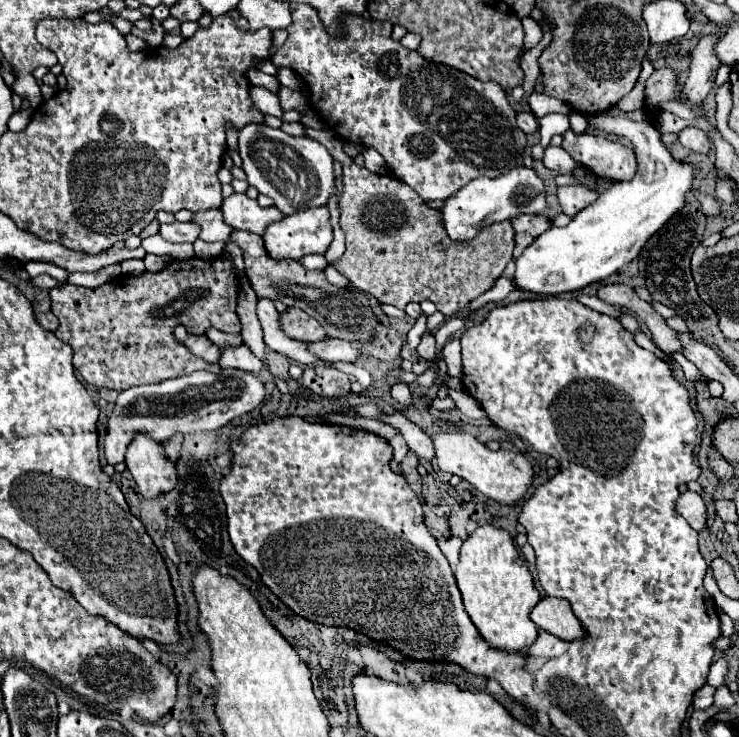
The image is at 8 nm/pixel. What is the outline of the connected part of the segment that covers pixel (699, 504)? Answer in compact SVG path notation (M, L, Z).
M693 491L681 493L681 497L677 501L677 511L687 519L687 523L695 531L703 531L705 529L707 507L705 507L705 501L697 493L693 493Z

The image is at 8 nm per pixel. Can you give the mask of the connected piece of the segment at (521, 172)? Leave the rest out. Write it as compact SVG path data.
M515 167L513 171L497 179L477 177L469 181L465 187L461 187L461 191L445 199L445 205L439 209L439 213L441 223L453 241L469 241L489 225L495 225L499 221L511 221L513 217L523 213L541 213L543 209L545 209L543 181L537 177L533 169Z

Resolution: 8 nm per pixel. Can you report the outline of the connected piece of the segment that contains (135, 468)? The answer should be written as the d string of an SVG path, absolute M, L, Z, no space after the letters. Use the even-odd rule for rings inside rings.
M137 435L137 439L133 439L125 463L145 499L169 493L177 485L175 465L169 461L165 451L161 451L159 443L147 435Z

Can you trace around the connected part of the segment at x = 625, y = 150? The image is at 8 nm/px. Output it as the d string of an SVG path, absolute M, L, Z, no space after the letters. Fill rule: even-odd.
M567 131L563 137L565 141L561 147L571 155L571 159L591 169L597 177L611 181L633 179L637 161L631 147L589 133L575 135L573 131Z

